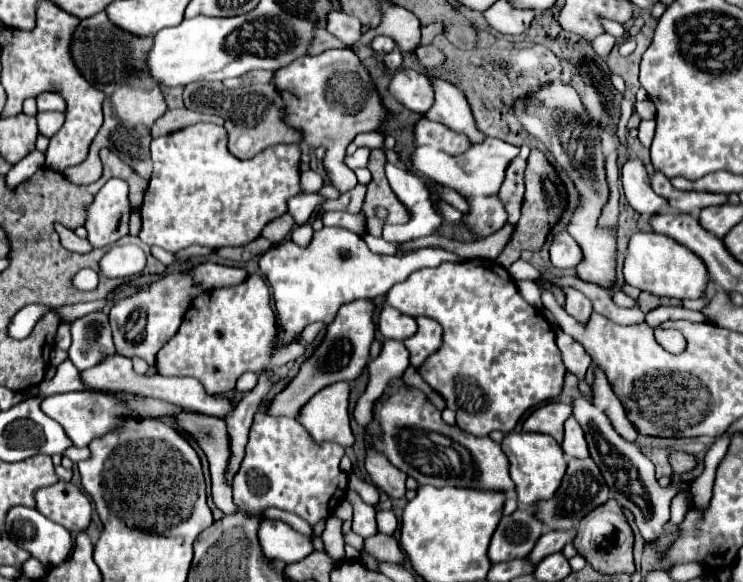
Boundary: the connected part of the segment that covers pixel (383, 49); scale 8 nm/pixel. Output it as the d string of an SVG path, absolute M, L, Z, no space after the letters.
M373 37L373 41L371 41L371 49L373 49L377 55L385 55L385 53L389 53L393 47L395 47L395 43L393 43L393 39L389 39L389 37Z

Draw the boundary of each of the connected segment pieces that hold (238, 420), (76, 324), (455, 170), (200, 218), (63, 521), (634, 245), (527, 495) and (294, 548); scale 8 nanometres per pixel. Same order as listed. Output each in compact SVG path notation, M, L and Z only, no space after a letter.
M261 373L257 387L253 391L245 393L245 397L225 417L227 435L231 437L231 461L227 463L227 485L233 483L233 475L239 471L239 465L241 465L243 453L245 453L245 445L249 441L249 427L251 427L253 415L255 415L261 399L263 399L263 395L269 389L271 389L271 383L265 377L265 373Z
M103 311L89 313L73 321L73 345L69 347L69 359L75 365L97 365L107 355L115 353L111 327Z
M487 137L487 141L483 141L483 145L473 145L467 153L463 153L459 157L449 157L443 151L437 151L433 147L417 147L413 151L413 155L409 157L409 161L421 175L425 175L431 181L437 181L441 185L447 185L447 187L455 189L459 195L467 197L467 195L497 193L499 185L505 179L505 171L507 171L509 163L517 155L519 155L519 147L515 147L507 141L499 141L495 137Z
M197 123L151 141L153 175L141 205L141 231L143 243L157 245L169 253L177 253L189 245L205 247L235 247L247 245L261 235L261 229L275 217L287 211L287 199L301 193L301 149L297 145L271 145L257 153L253 159L241 161L227 149L227 133L215 123Z
M55 483L35 493L37 509L71 533L87 531L91 525L91 501L73 483Z
M635 233L629 239L629 251L623 265L625 283L637 287L639 291L647 291L657 297L675 297L675 299L699 299L709 281L709 273L703 261L675 243L673 239L657 233Z
M507 433L503 437L501 449L505 451L509 459L509 475L517 487L517 501L523 505L533 505L541 499L551 499L555 489L559 487L563 475L565 475L565 453L561 445L551 437L543 433Z
M261 519L259 545L265 557L281 559L285 563L295 563L313 551L309 537L297 533L287 523L275 519Z

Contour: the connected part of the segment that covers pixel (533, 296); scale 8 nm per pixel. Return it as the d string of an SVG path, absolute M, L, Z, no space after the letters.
M519 280L516 282L522 297L538 310L543 309L541 292L532 280Z

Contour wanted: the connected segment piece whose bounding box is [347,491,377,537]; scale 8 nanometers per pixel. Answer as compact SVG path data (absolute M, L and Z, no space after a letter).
M355 491L347 493L347 499L353 501L353 531L361 537L371 537L377 533L375 527L375 507L363 503Z

